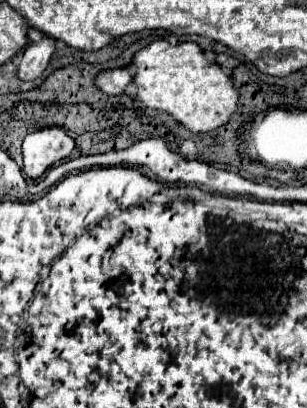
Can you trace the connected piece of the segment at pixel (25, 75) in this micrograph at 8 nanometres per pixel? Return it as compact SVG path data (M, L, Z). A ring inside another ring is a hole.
M42 36L38 42L30 42L22 52L22 62L18 66L20 80L36 80L48 66L52 54L56 50L56 40L52 36Z

